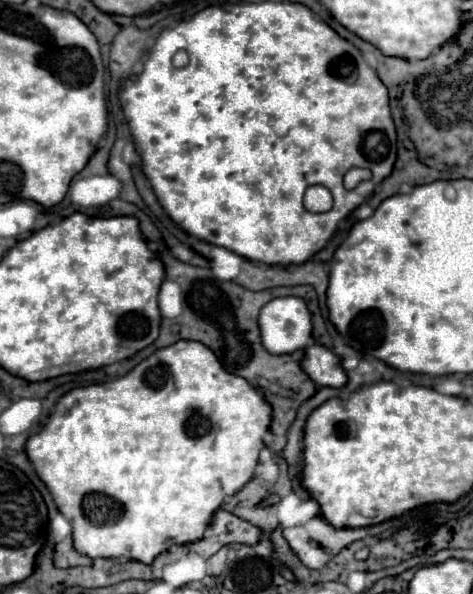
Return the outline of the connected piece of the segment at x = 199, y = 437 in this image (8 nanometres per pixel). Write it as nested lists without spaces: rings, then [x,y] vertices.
[[[179,340],[167,348],[161,348],[155,354],[151,354],[147,360],[137,364],[127,376],[121,376],[113,382],[95,384],[95,386],[87,386],[87,388],[75,388],[75,390],[67,392],[57,402],[47,424],[27,440],[25,452],[27,452],[29,460],[33,462],[39,478],[47,484],[61,514],[71,522],[73,542],[75,542],[75,550],[79,554],[85,554],[91,558],[121,558],[123,556],[127,560],[151,564],[161,552],[169,550],[171,546],[185,546],[185,544],[201,540],[205,528],[209,526],[209,520],[221,508],[225,498],[237,494],[253,478],[255,468],[259,464],[259,452],[265,448],[263,436],[269,432],[271,418],[273,418],[271,404],[245,378],[229,374],[221,366],[221,362],[217,360],[217,356],[211,348],[207,348],[205,344],[195,342],[195,340]]]

